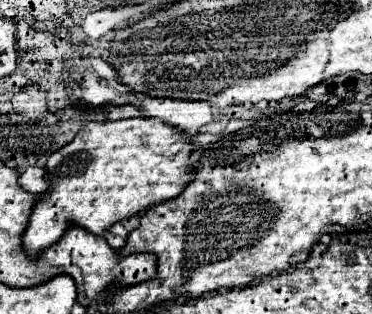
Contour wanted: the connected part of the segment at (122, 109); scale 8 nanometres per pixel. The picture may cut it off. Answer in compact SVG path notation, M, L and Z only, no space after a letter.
M118 105L118 107L112 107L108 111L108 119L110 117L142 117L142 113L134 105Z

